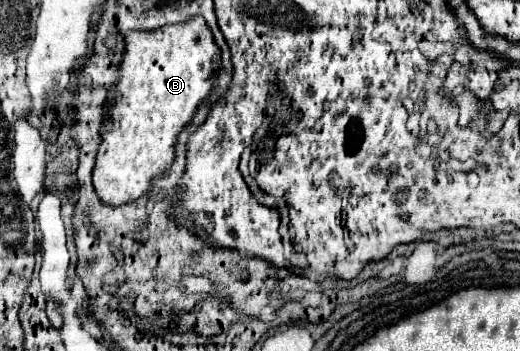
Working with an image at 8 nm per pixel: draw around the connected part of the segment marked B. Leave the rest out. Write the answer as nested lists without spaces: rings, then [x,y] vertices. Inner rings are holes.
[[[195,16],[181,24],[161,26],[147,32],[127,34],[127,54],[121,62],[121,78],[113,86],[113,110],[111,122],[103,128],[103,142],[97,150],[93,186],[105,204],[121,206],[147,196],[157,176],[169,172],[175,162],[175,146],[183,128],[197,114],[197,108],[213,92],[215,76],[221,70],[221,48],[213,40],[201,16]]]

